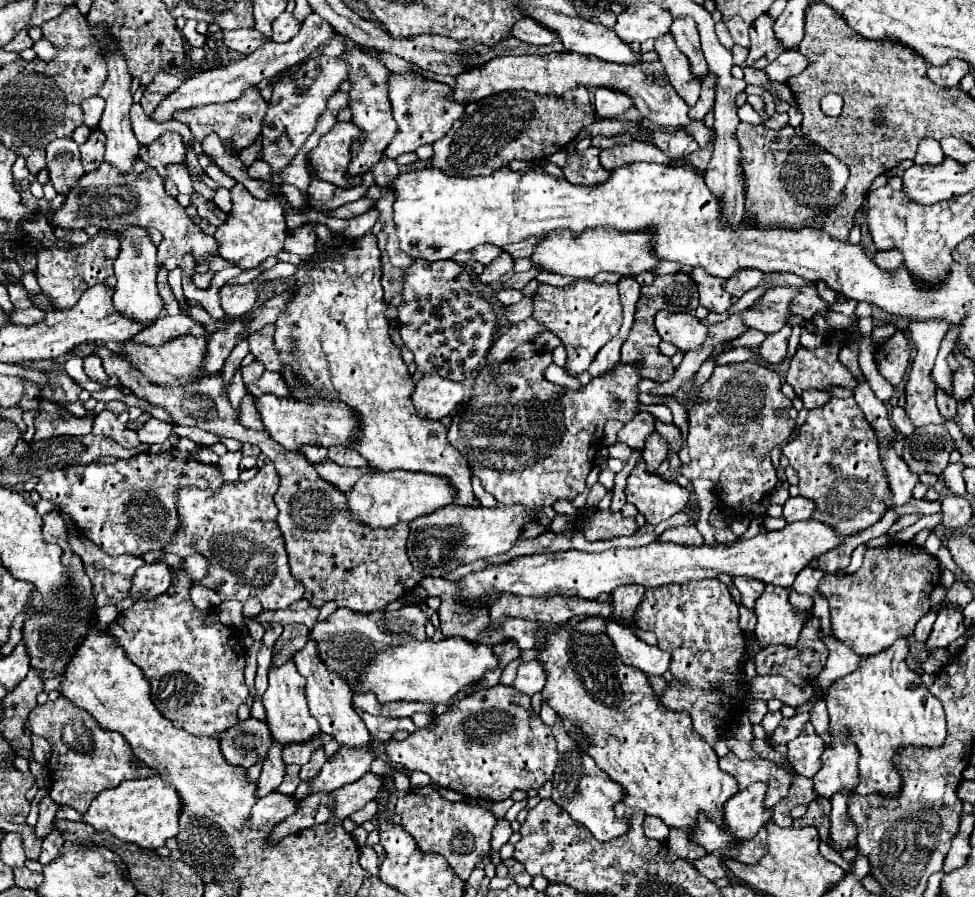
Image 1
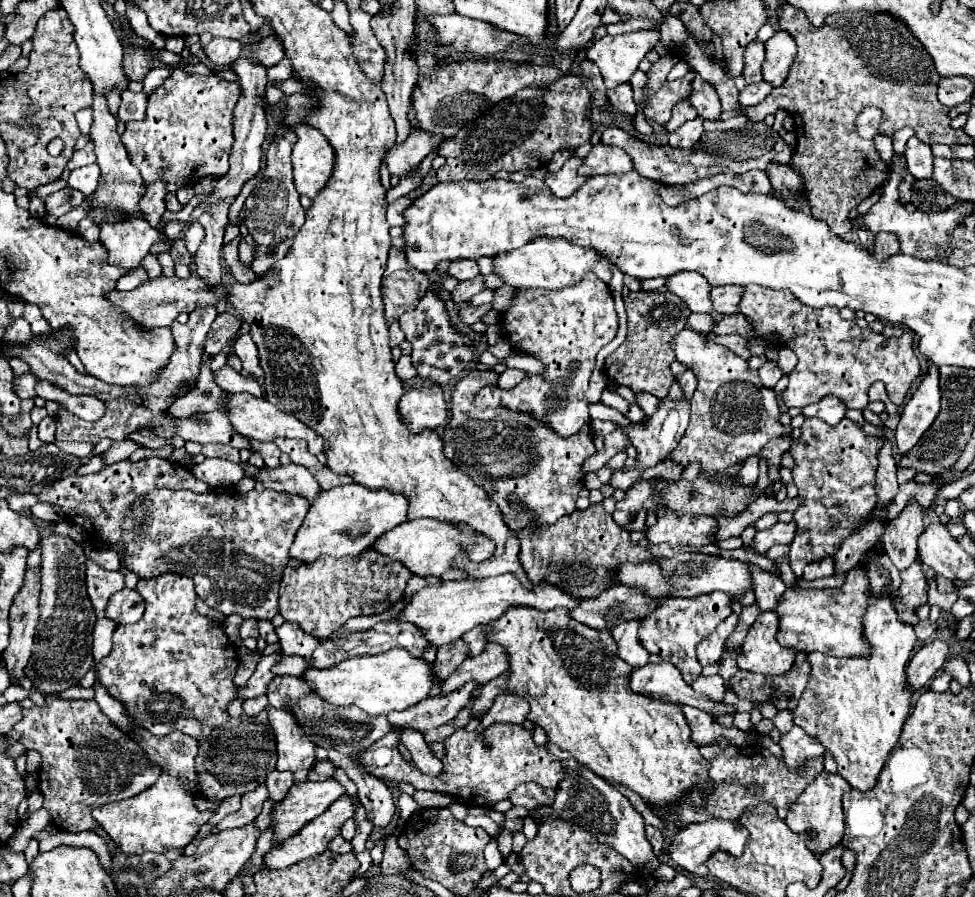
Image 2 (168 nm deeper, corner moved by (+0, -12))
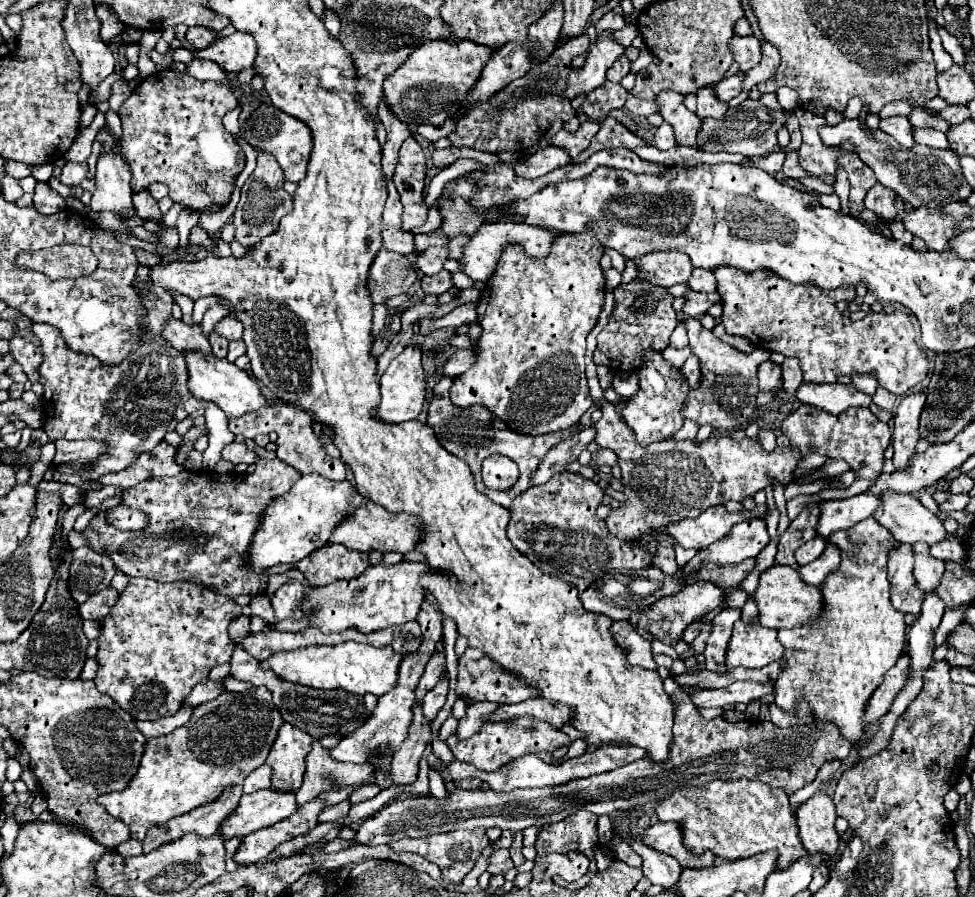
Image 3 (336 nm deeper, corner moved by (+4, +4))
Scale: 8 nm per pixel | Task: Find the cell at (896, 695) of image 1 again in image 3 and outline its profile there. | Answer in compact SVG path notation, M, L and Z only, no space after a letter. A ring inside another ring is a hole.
M871 516L867 520L861 520L853 528L835 532L829 540L841 548L841 566L835 574L827 576L827 580L821 586L825 602L823 616L801 628L779 630L779 642L785 646L783 658L787 660L787 668L775 682L773 696L775 704L789 712L793 712L795 702L805 700L811 706L815 720L833 722L835 726L839 726L841 736L845 740L863 746L865 744L863 714L867 700L871 698L875 688L883 682L885 672L903 654L907 624L905 614L895 610L891 604L891 582L887 580L887 556L893 542L889 540L889 532Z

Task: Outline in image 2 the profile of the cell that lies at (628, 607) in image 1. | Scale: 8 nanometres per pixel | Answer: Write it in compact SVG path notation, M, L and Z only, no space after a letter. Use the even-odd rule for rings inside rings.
M635 620L623 622L621 626L613 628L613 638L617 642L617 656L623 658L633 668L639 668L649 662L649 652L639 644L637 630L639 630L639 622Z

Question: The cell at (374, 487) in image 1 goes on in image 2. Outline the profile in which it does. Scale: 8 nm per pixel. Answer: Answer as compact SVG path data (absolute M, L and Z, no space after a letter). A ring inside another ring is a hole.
M359 484L321 490L311 502L307 518L295 534L289 558L299 560L301 564L313 564L321 556L359 556L363 550L367 550L371 540L377 540L383 532L399 526L403 520L407 520L405 496L385 490L367 490Z

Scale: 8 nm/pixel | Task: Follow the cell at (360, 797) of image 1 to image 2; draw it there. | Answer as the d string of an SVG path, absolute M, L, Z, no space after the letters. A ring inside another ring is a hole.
M341 796L335 800L321 816L311 820L307 828L301 828L291 840L285 840L283 844L273 846L265 856L263 864L265 868L287 868L295 862L301 862L309 856L317 856L327 848L327 844L339 834L339 828L353 816L353 802L349 796Z

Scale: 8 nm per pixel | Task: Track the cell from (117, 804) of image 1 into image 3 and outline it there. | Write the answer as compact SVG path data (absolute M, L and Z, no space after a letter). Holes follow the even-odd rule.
M253 688L243 694L223 692L215 700L195 708L187 724L167 736L151 738L145 746L141 766L127 788L99 796L99 804L129 826L133 840L143 840L151 826L217 800L229 786L243 784L267 760L281 724L283 718L271 702L267 688ZM157 742L171 744L165 748Z

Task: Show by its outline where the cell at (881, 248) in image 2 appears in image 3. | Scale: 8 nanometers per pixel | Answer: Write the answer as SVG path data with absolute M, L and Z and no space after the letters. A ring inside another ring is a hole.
M875 184L865 196L865 208L875 212L877 216L881 216L887 222L891 222L897 216L893 202L895 202L895 192L881 184Z

